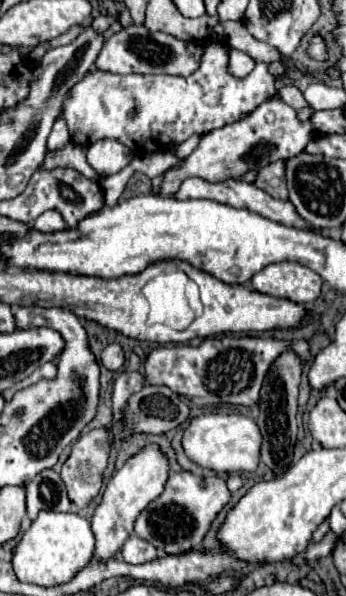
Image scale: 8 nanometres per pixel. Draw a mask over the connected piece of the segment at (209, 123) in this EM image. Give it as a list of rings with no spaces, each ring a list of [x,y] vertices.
[[[208,44],[198,70],[190,76],[172,74],[110,74],[110,72],[90,72],[82,82],[70,90],[70,98],[64,102],[62,118],[68,122],[70,138],[76,144],[90,146],[100,138],[116,138],[128,146],[134,154],[170,150],[176,144],[188,140],[192,134],[208,134],[226,126],[228,122],[238,122],[244,114],[250,114],[256,106],[278,92],[280,100],[290,104],[300,120],[308,120],[312,108],[306,104],[302,92],[294,86],[284,86],[276,90],[274,76],[268,64],[256,64],[256,68],[242,80],[228,74],[228,48],[224,44]]]

